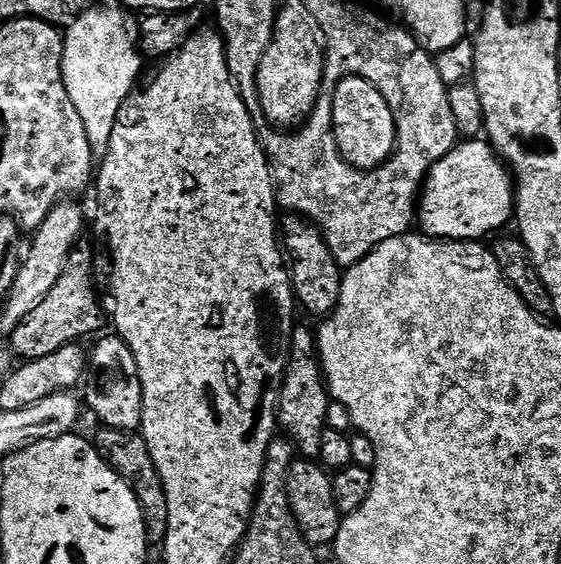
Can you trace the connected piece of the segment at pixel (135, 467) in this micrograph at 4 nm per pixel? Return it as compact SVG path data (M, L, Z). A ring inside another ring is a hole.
M101 427L99 431L100 433L94 436L96 449L100 451L100 457L126 481L132 493L138 498L144 515L144 529L148 532L149 545L163 545L170 522L170 506L166 502L166 490L162 486L158 466L154 466L150 446L146 446L143 435L136 432L123 432L117 428L105 427Z

